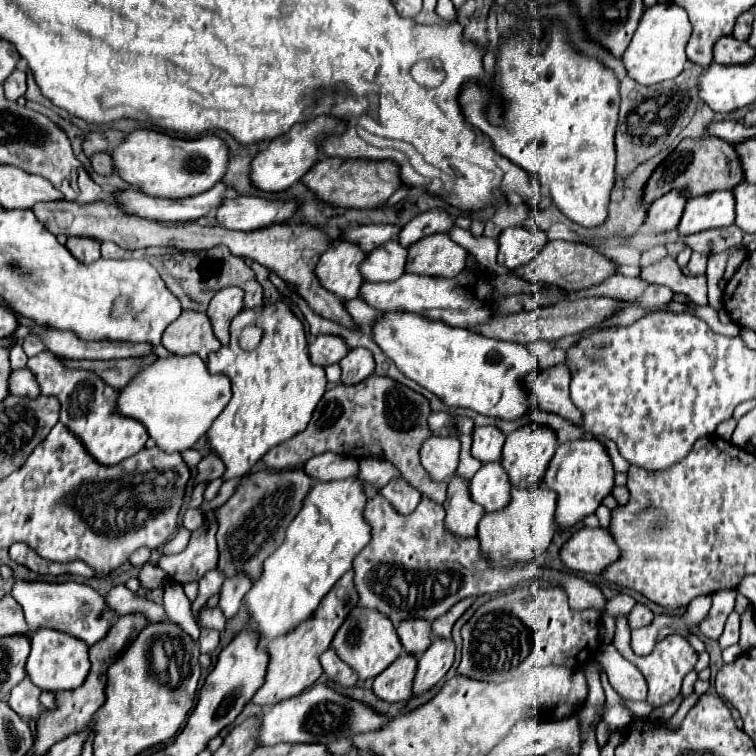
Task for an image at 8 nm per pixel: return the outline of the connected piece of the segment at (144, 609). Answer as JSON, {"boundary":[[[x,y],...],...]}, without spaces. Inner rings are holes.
{"boundary":[[[120,584],[108,594],[106,594],[106,604],[108,608],[112,608],[118,616],[130,614],[130,612],[140,612],[142,616],[146,616],[150,622],[162,622],[168,620],[162,606],[154,604],[150,598],[140,596],[136,592],[132,592],[130,588],[126,588],[124,584]]]}

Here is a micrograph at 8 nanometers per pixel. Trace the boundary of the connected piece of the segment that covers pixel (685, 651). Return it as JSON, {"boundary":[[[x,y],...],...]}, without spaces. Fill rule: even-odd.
{"boundary":[[[622,614],[616,618],[616,628],[618,628],[618,640],[614,640],[614,646],[618,648],[618,652],[630,660],[634,666],[640,668],[640,672],[646,676],[648,680],[648,698],[646,702],[652,706],[652,708],[660,708],[664,704],[670,704],[678,694],[680,694],[680,686],[682,686],[682,680],[688,672],[694,670],[694,664],[698,660],[698,652],[690,646],[690,642],[680,636],[680,634],[670,634],[666,638],[662,638],[654,650],[648,654],[648,656],[638,656],[632,646],[630,646],[630,638],[632,638],[632,628],[628,624],[628,614]]]}

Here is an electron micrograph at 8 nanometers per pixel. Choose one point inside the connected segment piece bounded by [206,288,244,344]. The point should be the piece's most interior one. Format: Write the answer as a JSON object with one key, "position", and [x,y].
{"position":[227,303]}

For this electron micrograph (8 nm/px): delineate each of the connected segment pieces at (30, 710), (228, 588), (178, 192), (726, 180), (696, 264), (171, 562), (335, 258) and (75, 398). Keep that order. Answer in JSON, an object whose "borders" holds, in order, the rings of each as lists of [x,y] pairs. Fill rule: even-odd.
{"borders":[[[[24,678],[22,682],[18,682],[12,692],[10,692],[10,698],[8,698],[8,704],[10,708],[14,708],[22,718],[30,720],[38,720],[38,716],[42,714],[42,708],[38,704],[38,686],[34,686],[30,682],[30,678]]],[[[240,572],[240,574],[224,580],[224,586],[220,590],[218,606],[222,608],[226,618],[232,618],[238,612],[238,608],[242,604],[242,598],[250,590],[250,586],[252,586],[252,580],[246,572]]],[[[136,130],[128,134],[128,142],[114,150],[112,158],[116,172],[128,184],[140,186],[142,192],[158,198],[190,198],[210,190],[224,178],[230,164],[230,148],[216,134],[184,140],[154,130]]],[[[704,136],[700,140],[684,138],[664,158],[664,162],[650,174],[644,186],[644,192],[642,192],[642,202],[644,204],[654,202],[656,198],[660,198],[662,194],[670,190],[678,190],[686,198],[702,196],[714,190],[732,190],[740,180],[742,180],[742,168],[740,168],[740,162],[738,162],[738,156],[732,144],[728,144],[722,138],[714,138],[714,136]]],[[[694,252],[692,254],[692,260],[690,260],[690,264],[686,264],[684,268],[682,268],[682,272],[687,276],[697,276],[705,274],[707,267],[707,256],[702,256],[700,258],[700,254],[698,252]]],[[[210,520],[204,522],[202,528],[192,532],[192,538],[184,552],[162,556],[158,566],[176,582],[186,584],[192,580],[200,580],[208,570],[218,566],[218,544],[216,544],[218,526]]],[[[336,242],[316,266],[320,284],[342,300],[356,298],[364,284],[360,264],[368,254],[356,242]]],[[[50,350],[32,356],[28,360],[28,368],[38,378],[42,394],[50,394],[60,400],[60,422],[74,434],[78,434],[78,438],[82,438],[86,450],[90,450],[90,454],[98,458],[98,462],[112,466],[144,448],[148,440],[146,428],[138,420],[122,416],[118,412],[116,400],[120,390],[108,386],[98,374],[94,374],[94,370],[68,368],[66,364],[62,364],[62,358],[52,354]]]]}

